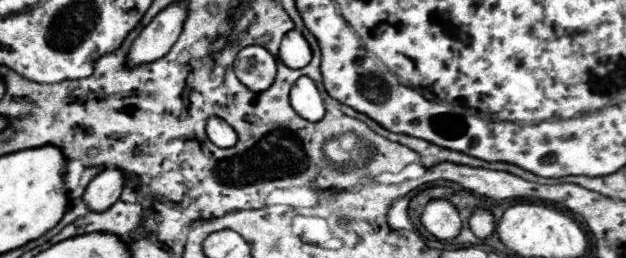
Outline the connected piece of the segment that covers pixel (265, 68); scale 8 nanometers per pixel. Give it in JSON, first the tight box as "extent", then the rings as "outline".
{"extent":[234,46,276,92],"outline":[[[246,46],[234,60],[234,72],[244,86],[262,92],[270,88],[276,78],[276,60],[262,46]]]}

